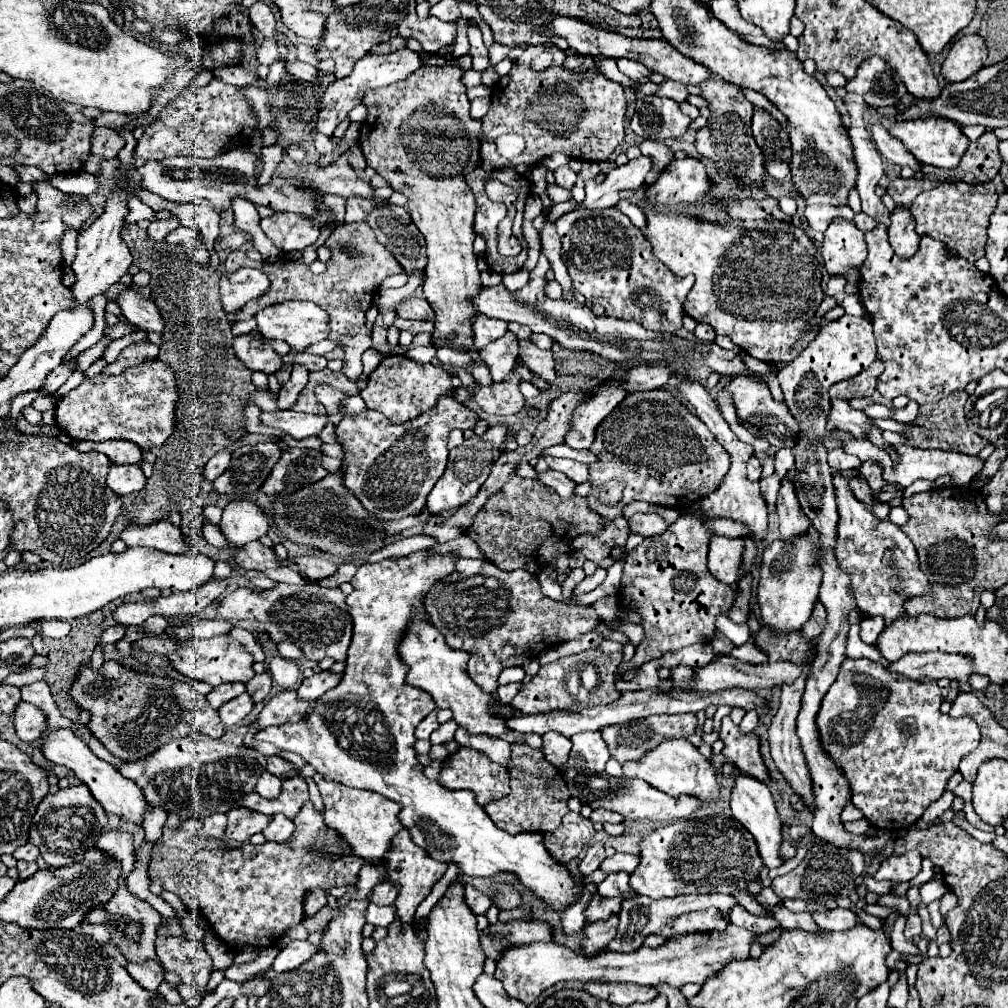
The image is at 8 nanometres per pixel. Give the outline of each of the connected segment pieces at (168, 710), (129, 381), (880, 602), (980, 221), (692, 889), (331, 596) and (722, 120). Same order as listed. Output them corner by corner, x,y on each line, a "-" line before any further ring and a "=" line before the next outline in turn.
114,660
106,662
98,672
84,668
74,682
70,696
80,708
92,714
88,724
90,732
112,756
124,762
148,758
160,746
182,736
208,734
210,738
218,738
224,734
218,712
206,702
206,696
198,694
188,682
140,674
=
150,360
140,366
128,368
120,376
106,376
100,374
94,380
84,380
76,390
68,392
60,402
56,410
56,426
76,440
92,440
92,442
106,442
106,440
132,440
142,450
150,450
154,446
162,446
164,440
172,434
172,428
176,424
174,406
178,404
176,394
176,380
174,372
166,368
160,360
=
840,472
832,476
836,502
838,502
838,540
836,558
840,568
848,572
852,580
852,592
858,608
866,616
884,616
886,624
904,616
904,600
926,594
930,582
918,566
918,554
910,538
890,520
878,520
862,502
858,502
848,486
848,480
=
996,176
984,184
966,184
966,182
946,182
936,186
934,190
922,192
910,212
916,220
916,232
920,236
930,236
934,240
944,242
950,248
956,248
958,254
970,262
976,262
984,256
986,246
986,228
990,224
990,214
996,208
998,196
1004,192
1002,178
=
716,814
674,822
646,834
640,842
640,864
630,874
630,886
652,900
706,892
732,894
744,890
754,874
760,876
762,868
762,858
758,858
750,832
738,826
732,816
=
278,584
272,590
254,592
238,588
228,594
216,608
220,618
228,620
254,620
270,634
274,642
294,642
302,648
308,660
322,660
330,656
334,660
346,660
346,652
352,640
352,618
348,614
346,596
340,588
322,588
318,584
=
712,76
708,82
700,84
702,98
708,102
710,118
704,128
696,134
696,152
702,160
712,160
720,174
726,178
736,178
740,186
762,186
766,180
764,170
764,154
758,148
752,130
750,130
750,118
752,118
752,104
746,100
744,90

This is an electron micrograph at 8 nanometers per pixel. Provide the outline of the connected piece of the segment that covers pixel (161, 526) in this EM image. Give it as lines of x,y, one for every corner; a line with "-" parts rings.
162,518
154,524
130,524
120,532
120,540
124,540
126,546
148,546
166,554
186,552
180,528
168,518

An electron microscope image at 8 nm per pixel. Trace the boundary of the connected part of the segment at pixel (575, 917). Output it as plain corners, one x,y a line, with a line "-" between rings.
580,902
580,906
572,906
572,908
568,908
566,912
562,912
560,914
560,924
562,924
562,932
566,934
566,936
572,936
572,934
576,934
576,932
580,932
582,928
584,928
584,914
582,914
582,902

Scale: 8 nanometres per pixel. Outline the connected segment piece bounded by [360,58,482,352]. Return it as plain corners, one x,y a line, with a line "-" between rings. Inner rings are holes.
452,58
444,66
420,68
398,84
368,90
362,98
368,116
360,128
360,146
366,164
386,178
392,190
408,198
410,218
426,238
428,264
422,288
424,298
436,314
436,346
450,346
458,352
464,352
462,348
472,344
470,318
474,310
470,310
466,298
478,294
478,286
482,286
472,252
476,200
464,182
464,174
480,164
478,130
482,130
482,122
470,116
470,100
462,86
462,74
464,70
-
450,332
456,332
454,340
444,336

